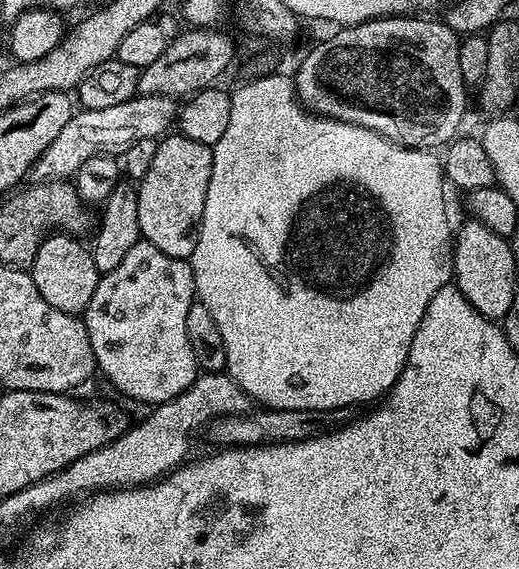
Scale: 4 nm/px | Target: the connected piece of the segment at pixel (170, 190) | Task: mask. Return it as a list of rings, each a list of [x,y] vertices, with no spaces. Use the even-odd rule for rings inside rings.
[[[178,134],[164,135],[159,140],[157,154],[149,165],[149,171],[137,184],[140,237],[157,246],[161,254],[169,254],[178,260],[191,257],[195,249],[199,222],[203,219],[212,170],[212,145],[193,142],[193,138]]]

